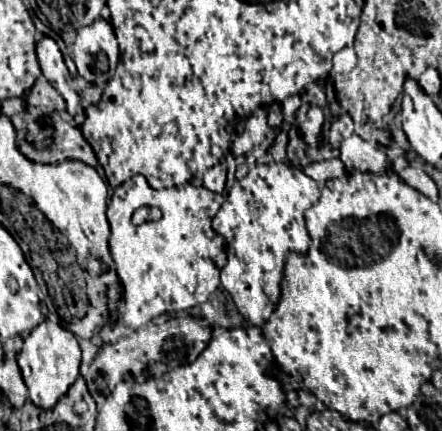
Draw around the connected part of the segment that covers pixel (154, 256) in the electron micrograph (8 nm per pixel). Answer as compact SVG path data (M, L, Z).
M135 175L113 189L107 209L107 221L111 227L109 255L123 295L113 327L139 329L161 313L189 311L205 303L209 295L219 289L219 233L215 233L211 225L217 211L219 197L205 187L195 187L191 183L157 191L151 189L141 175Z

